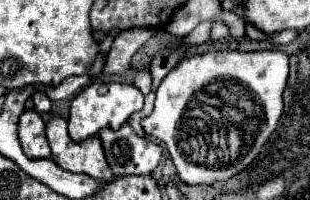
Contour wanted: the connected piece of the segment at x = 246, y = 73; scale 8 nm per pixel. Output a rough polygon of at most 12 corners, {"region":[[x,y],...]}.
{"region":[[183,58],[141,122],[185,184],[249,166],[289,60]]}

